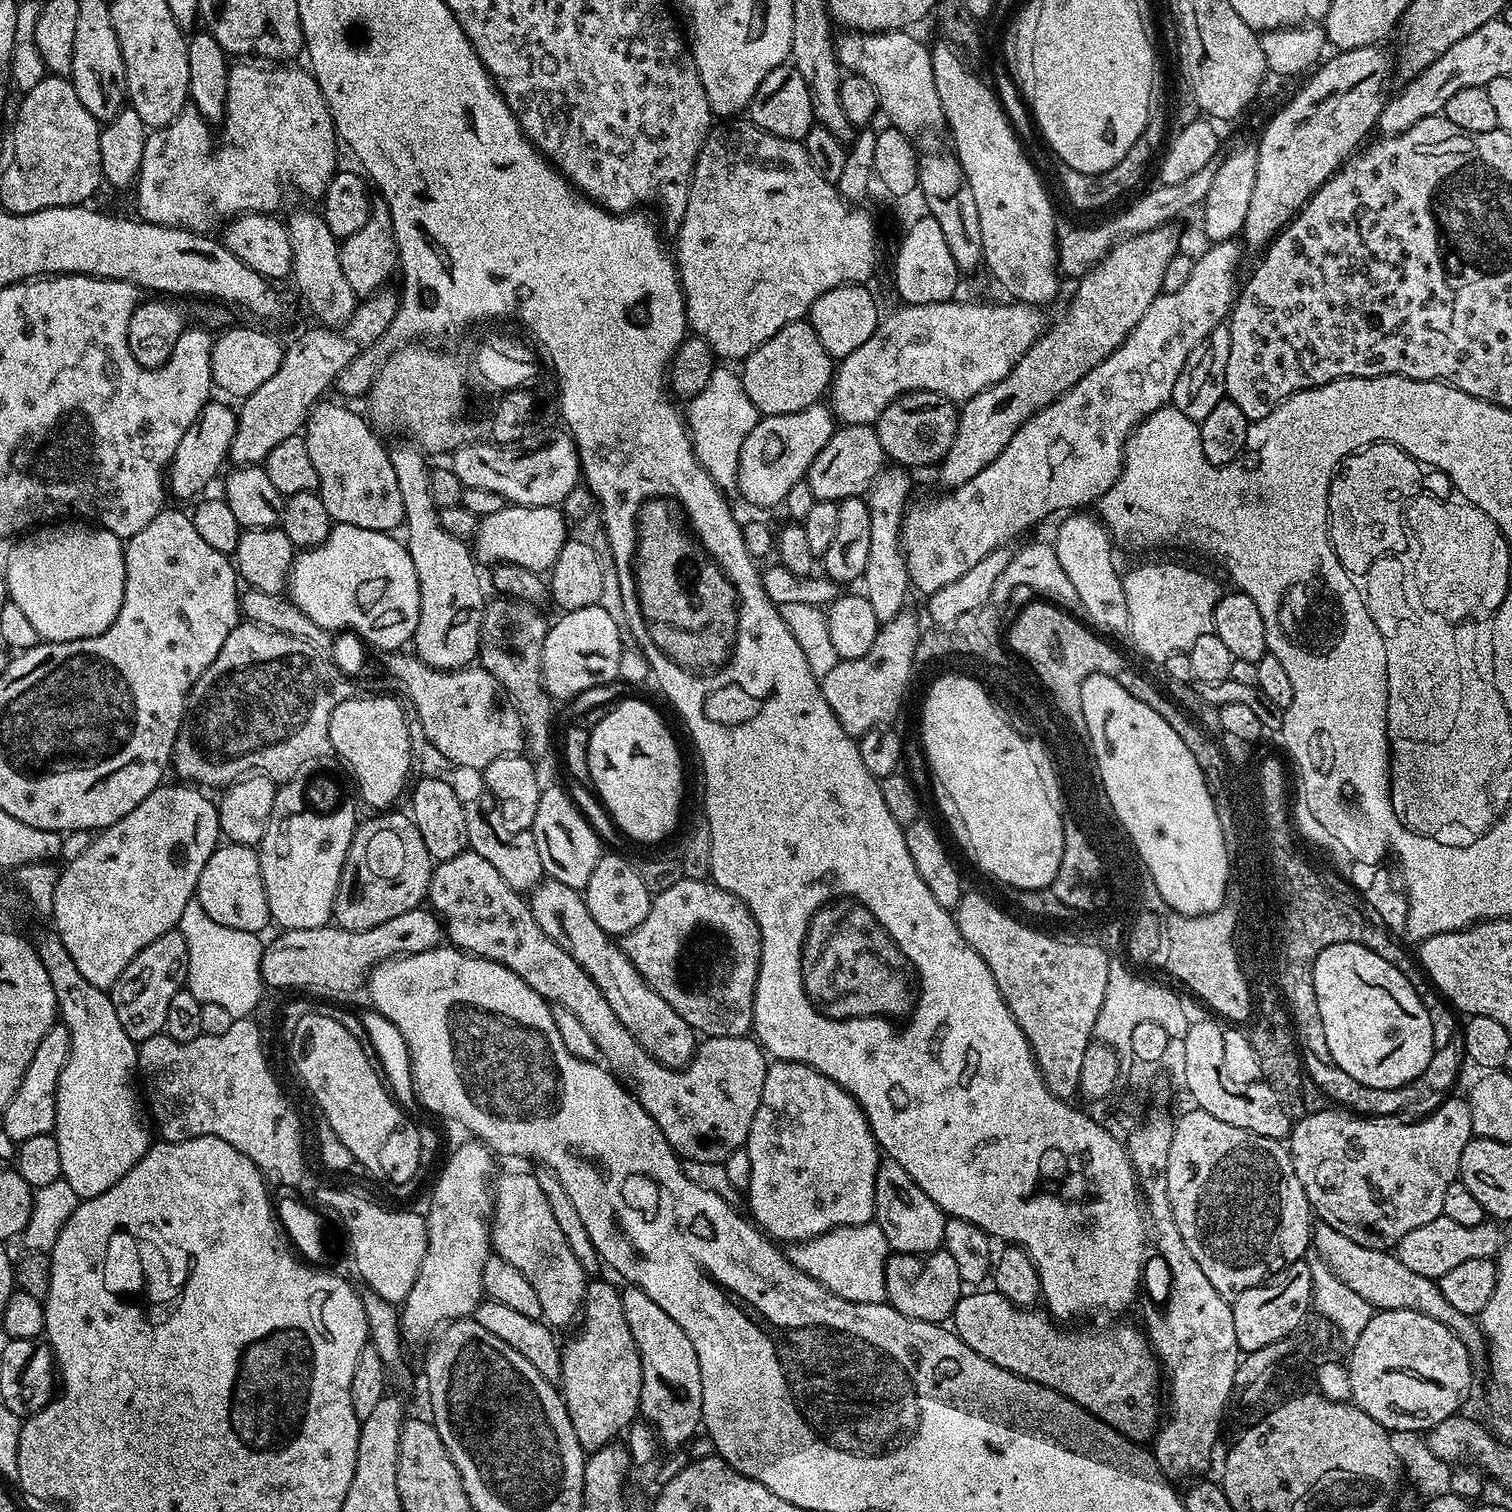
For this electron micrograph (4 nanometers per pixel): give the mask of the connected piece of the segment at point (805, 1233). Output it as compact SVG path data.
M793 1060L769 1063L766 1086L762 1086L762 1102L758 1102L758 1114L754 1114L746 1147L750 1154L747 1211L775 1241L814 1239L838 1227L873 1222L876 1215L875 1175L882 1149L859 1102L842 1086L826 1078L826 1074Z

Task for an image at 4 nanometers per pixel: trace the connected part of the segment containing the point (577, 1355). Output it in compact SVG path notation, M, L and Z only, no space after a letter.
M596 1280L587 1285L579 1328L580 1333L563 1345L560 1354L560 1374L566 1374L562 1388L570 1388L572 1394L580 1396L578 1402L594 1408L594 1416L600 1418L602 1440L610 1444L637 1419L642 1390L642 1362L634 1334L626 1326L620 1292L610 1281Z

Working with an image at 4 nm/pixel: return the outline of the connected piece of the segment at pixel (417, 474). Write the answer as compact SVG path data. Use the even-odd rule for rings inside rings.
M400 442L390 455L394 474L398 477L398 490L402 490L402 506L404 507L404 524L408 528L406 547L410 554L410 562L414 562L414 574L418 574L418 598L420 599L420 613L418 626L412 635L410 644L415 655L431 668L441 670L455 670L467 668L477 659L480 650L480 627L486 611L486 599L480 589L480 572L478 561L473 549L468 548L463 539L450 534L440 524L440 517L432 491L430 490L430 464L427 464L425 453L408 442Z

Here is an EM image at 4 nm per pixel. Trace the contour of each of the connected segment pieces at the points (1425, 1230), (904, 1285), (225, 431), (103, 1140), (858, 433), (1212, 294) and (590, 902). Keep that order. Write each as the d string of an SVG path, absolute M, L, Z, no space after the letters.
M1442 1215L1434 1222L1426 1222L1426 1226L1418 1226L1418 1230L1410 1230L1406 1238L1396 1243L1394 1255L1400 1259L1402 1266L1414 1270L1414 1274L1439 1281L1442 1274L1454 1270L1454 1266L1459 1266L1462 1262L1470 1262L1470 1258L1492 1260L1499 1253L1501 1243L1502 1232L1495 1223L1458 1226L1458 1222L1450 1222L1450 1218Z
M945 1250L915 1256L909 1252L889 1255L885 1270L886 1300L898 1314L918 1322L943 1325L951 1321L962 1295L957 1263Z
M209 402L200 411L200 416L191 432L182 434L178 450L174 450L172 463L166 469L166 488L180 500L192 500L216 475L221 475L220 467L228 460L228 451L236 433L237 413L224 404Z
M55 931L42 933L34 947L54 986L59 1019L70 1034L70 1054L56 1087L54 1135L62 1157L62 1178L76 1196L89 1200L110 1190L154 1143L138 1091L138 1044L122 1030L111 995L82 978Z
M845 424L837 427L830 442L822 446L818 458L814 458L814 462L808 467L806 479L816 501L839 502L851 496L863 497L885 464L882 442L878 442L875 427L870 424Z
M1235 239L1221 240L1213 243L1212 248L1205 250L1201 256L1195 257L1196 265L1194 270L1190 270L1190 282L1187 288L1182 290L1174 290L1173 292L1161 292L1154 298L1154 302L1150 302L1150 310L1146 310L1142 320L1138 322L1138 326L1129 336L1129 343L1140 344L1141 348L1131 348L1127 343L1118 346L1113 350L1107 358L1098 366L1094 366L1094 370L1090 370L1086 374L1086 378L1078 381L1072 389L1066 394L1062 394L1052 404L1047 404L1040 411L1035 412L1029 420L1027 420L1020 429L1014 434L1014 438L1010 438L1010 442L1006 442L1006 450L1002 450L1002 454L998 454L998 458L994 458L994 462L990 462L990 466L986 466L986 470L982 470L982 474L974 474L974 478L967 480L962 486L945 491L945 496L937 498L933 504L916 504L913 503L909 507L905 518L904 525L900 528L900 547L904 549L904 561L908 567L908 579L911 587L916 588L920 592L924 592L925 597L934 595L938 590L942 590L942 586L950 586L950 582L954 582L958 578L962 578L962 574L967 574L970 570L974 570L975 564L982 562L982 558L986 558L986 554L990 554L990 550L995 548L1003 548L1015 536L1023 534L1027 528L1035 526L1039 520L1044 520L1047 516L1052 516L1055 512L1063 513L1065 510L1084 510L1087 504L1095 505L1102 498L1102 494L1106 494L1106 490L1110 490L1110 486L1114 486L1116 479L1120 477L1120 472L1124 469L1124 446L1128 443L1128 437L1132 435L1132 430L1136 428L1147 416L1157 412L1159 408L1165 407L1171 401L1172 391L1174 390L1174 382L1178 382L1178 374L1182 374L1182 366L1172 366L1166 364L1164 360L1176 360L1176 356L1180 356L1180 360L1186 360L1190 352L1202 340L1210 334L1211 330L1219 327L1232 311L1232 305L1238 295L1238 280L1236 284L1236 267L1240 264L1240 248L1241 245Z
M601 855L598 866L594 866L594 874L590 874L590 882L586 882L582 889L582 895L590 910L590 918L594 918L594 922L598 922L598 926L613 938L623 938L634 931L652 908L653 895L639 877L635 863L620 856Z

